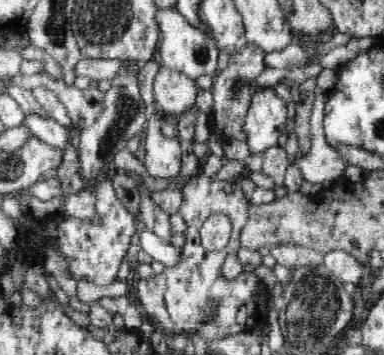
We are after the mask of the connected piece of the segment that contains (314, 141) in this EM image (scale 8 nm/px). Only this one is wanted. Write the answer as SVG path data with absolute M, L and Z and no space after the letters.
M324 94L311 95L315 98L310 123L309 153L297 159L297 167L303 178L309 183L312 189L325 181L338 181L338 178L345 173L347 163L327 142L323 131L324 119Z

